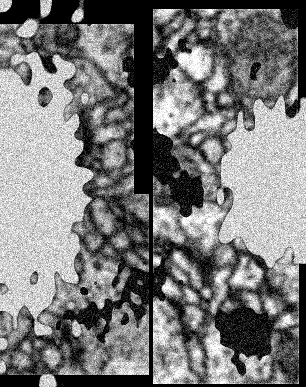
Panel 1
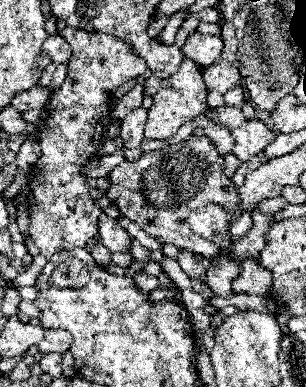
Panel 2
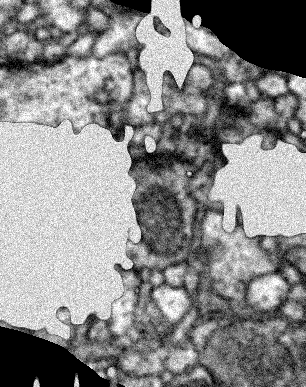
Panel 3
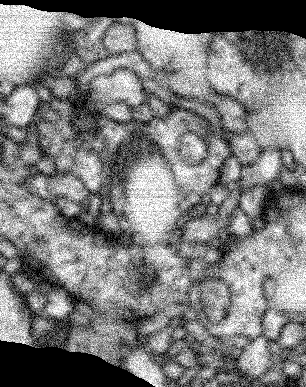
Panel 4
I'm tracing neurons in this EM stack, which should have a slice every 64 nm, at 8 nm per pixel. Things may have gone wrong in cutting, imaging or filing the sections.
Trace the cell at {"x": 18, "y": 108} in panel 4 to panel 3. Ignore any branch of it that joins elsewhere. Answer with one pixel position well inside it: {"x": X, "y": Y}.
{"x": 263, "y": 294}

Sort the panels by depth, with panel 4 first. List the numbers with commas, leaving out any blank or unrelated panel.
4, 2, 1, 3

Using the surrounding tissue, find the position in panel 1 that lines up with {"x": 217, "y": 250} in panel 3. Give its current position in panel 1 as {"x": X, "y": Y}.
{"x": 174, "y": 122}

